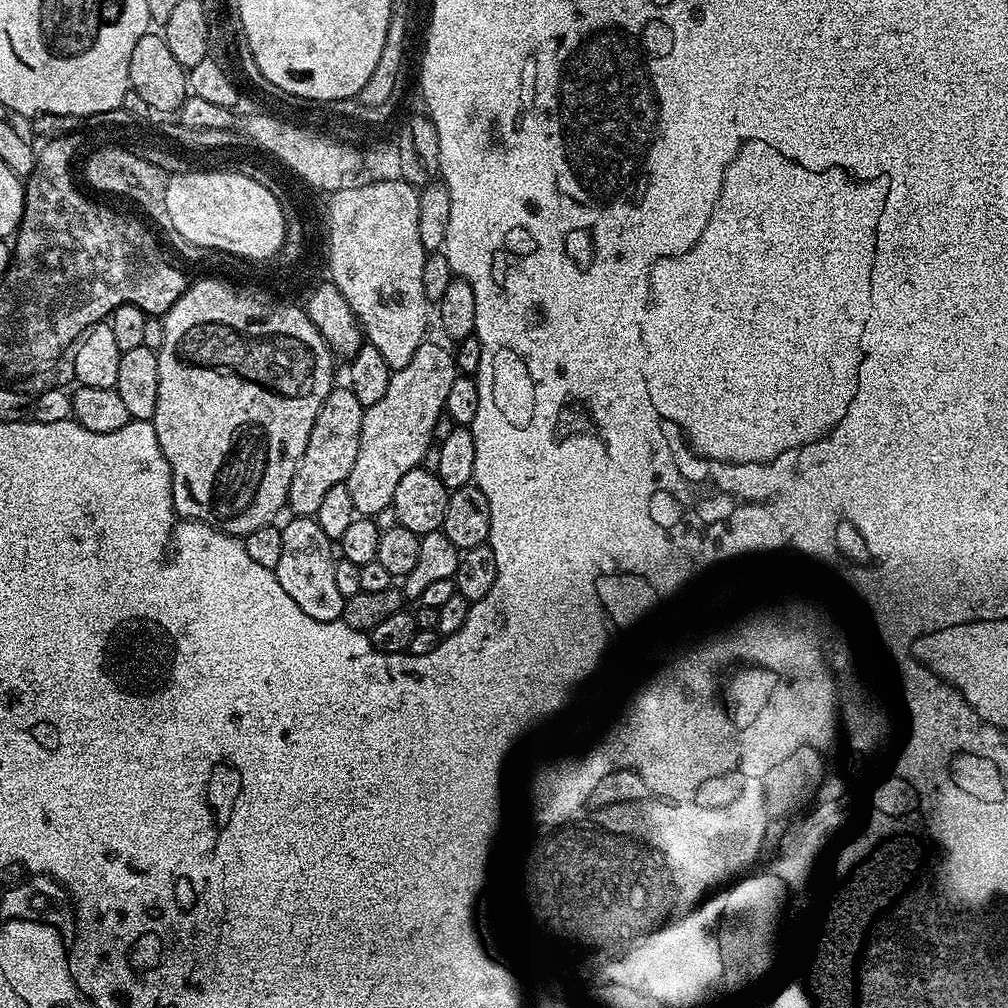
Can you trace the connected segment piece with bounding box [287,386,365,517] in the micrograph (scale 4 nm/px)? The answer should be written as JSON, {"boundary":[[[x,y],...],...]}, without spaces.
{"boundary":[[[347,386],[333,387],[331,394],[322,402],[318,418],[314,418],[306,450],[290,482],[287,507],[293,508],[291,511],[295,515],[315,517],[322,497],[330,491],[330,486],[338,486],[347,481],[350,470],[354,470],[354,458],[358,458],[364,410],[365,405],[360,404],[358,398],[354,398]]]}

